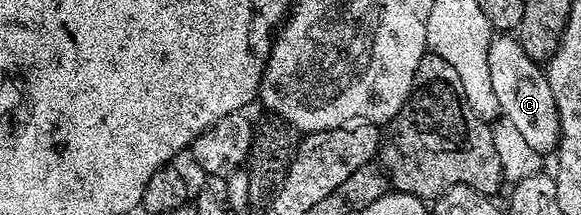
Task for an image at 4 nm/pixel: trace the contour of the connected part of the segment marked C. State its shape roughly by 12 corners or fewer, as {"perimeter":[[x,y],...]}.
{"perimeter":[[515,37],[489,44],[503,119],[538,155],[558,145],[559,114],[541,65]]}

